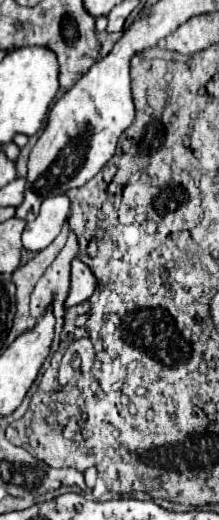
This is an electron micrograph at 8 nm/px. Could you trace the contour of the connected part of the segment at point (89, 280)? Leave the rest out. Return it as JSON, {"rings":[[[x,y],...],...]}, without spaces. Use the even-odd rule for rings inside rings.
{"rings":[[[75,258],[71,262],[71,294],[67,296],[67,308],[85,302],[95,292],[95,286],[97,280],[93,272],[79,258]]]}

